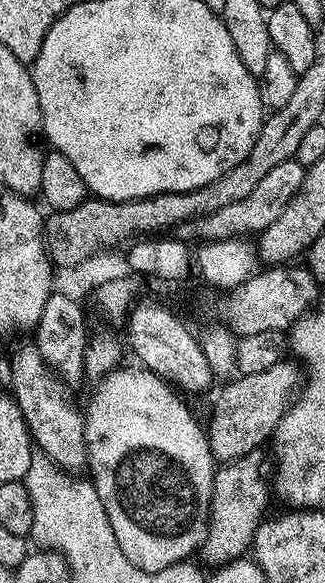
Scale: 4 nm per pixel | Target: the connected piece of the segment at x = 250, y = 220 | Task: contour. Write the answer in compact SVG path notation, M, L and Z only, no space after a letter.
M292 159L280 163L261 178L261 183L257 183L257 187L250 195L245 195L241 203L229 203L229 207L221 207L221 211L206 213L203 217L184 222L178 226L178 236L188 243L203 243L221 238L258 235L269 227L269 223L273 223L273 219L277 219L277 215L281 215L281 211L285 211L285 207L289 207L293 195L301 191L306 175L307 170L300 161Z

